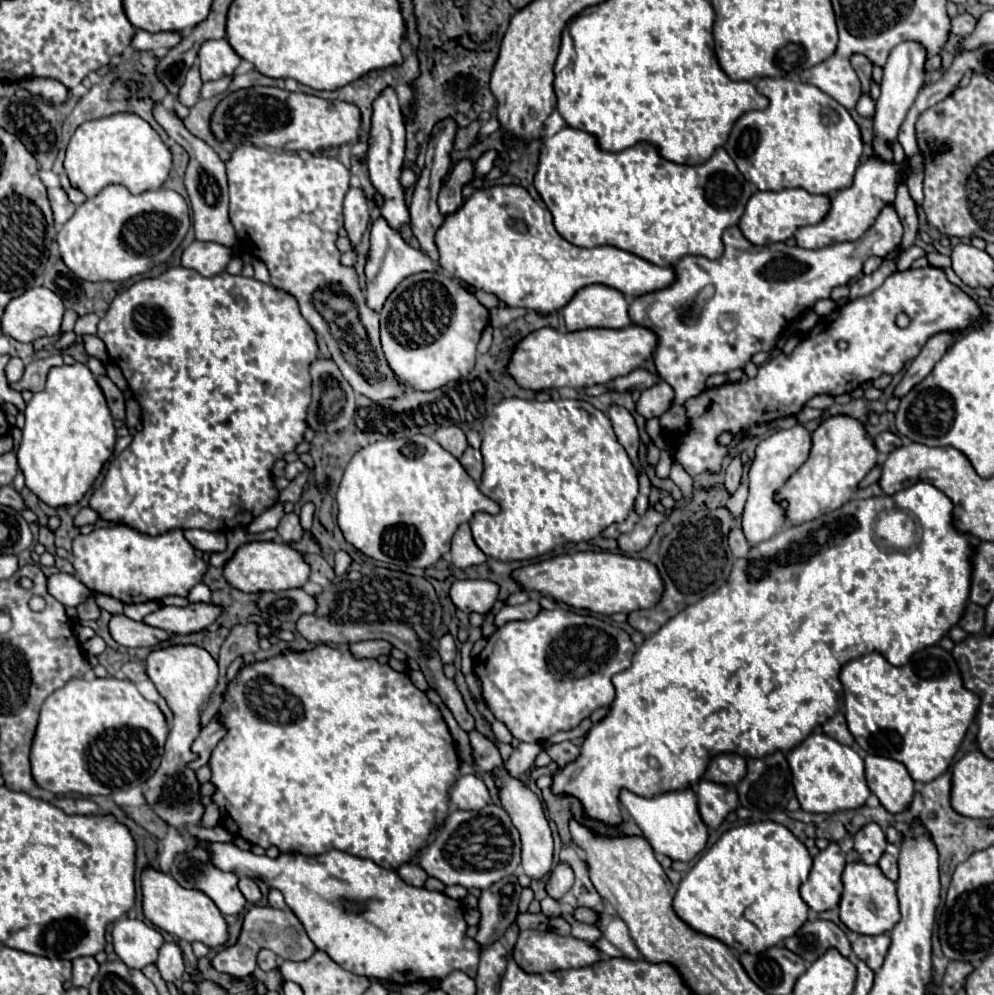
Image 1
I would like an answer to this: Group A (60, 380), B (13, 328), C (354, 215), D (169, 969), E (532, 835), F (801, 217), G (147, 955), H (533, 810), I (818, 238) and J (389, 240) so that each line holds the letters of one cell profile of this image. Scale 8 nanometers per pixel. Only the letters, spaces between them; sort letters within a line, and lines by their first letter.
A
B
C
D
E H
F
G
I
J

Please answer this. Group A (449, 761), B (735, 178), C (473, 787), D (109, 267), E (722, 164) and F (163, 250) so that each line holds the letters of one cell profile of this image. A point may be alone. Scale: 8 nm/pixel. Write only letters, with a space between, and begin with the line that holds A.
A
B E
C
D F

